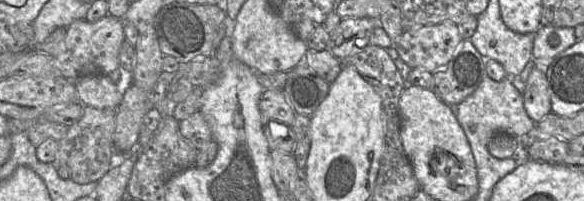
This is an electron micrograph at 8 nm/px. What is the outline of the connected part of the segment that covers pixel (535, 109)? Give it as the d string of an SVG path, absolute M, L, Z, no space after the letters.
M538 68L530 71L522 96L526 113L536 123L552 112L547 76Z

